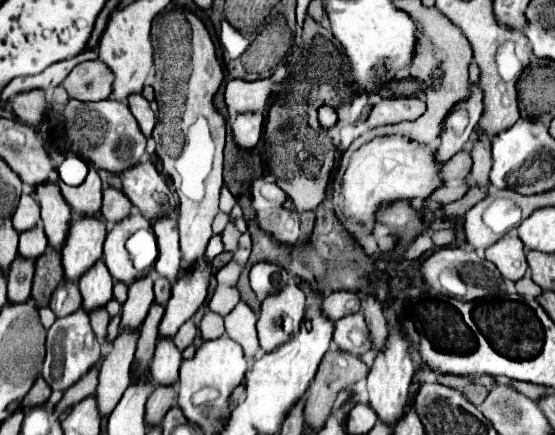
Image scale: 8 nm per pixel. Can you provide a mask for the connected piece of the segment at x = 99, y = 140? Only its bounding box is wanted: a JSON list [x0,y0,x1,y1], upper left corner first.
[61,99,145,175]

